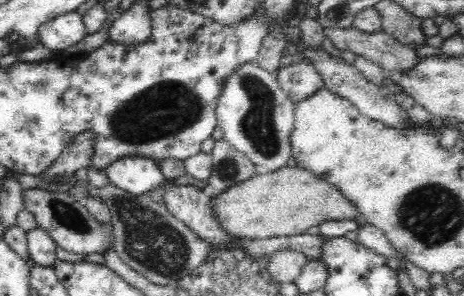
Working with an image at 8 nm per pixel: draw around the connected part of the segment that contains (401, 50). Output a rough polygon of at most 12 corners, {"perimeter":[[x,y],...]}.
{"perimeter":[[325,28],[343,51],[383,68],[387,80],[417,65],[417,53],[383,30]]}

